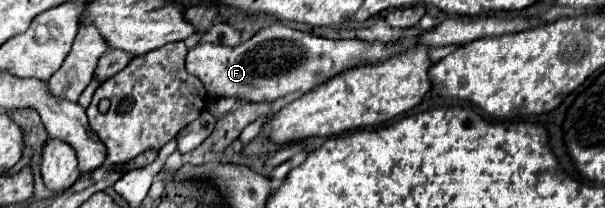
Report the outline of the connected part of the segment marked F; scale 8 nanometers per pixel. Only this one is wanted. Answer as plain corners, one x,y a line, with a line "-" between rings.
273,24
257,32
251,40
231,48
219,44
195,44
187,54
187,72
199,76
207,94
245,98
249,102
275,102
293,92
309,92
323,80
353,66
353,58
361,56
361,64
373,64
389,54
399,52
393,44
363,44
359,40
325,40
285,24

